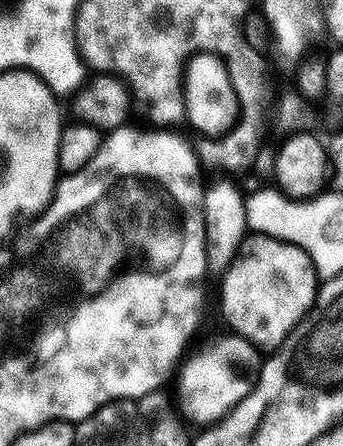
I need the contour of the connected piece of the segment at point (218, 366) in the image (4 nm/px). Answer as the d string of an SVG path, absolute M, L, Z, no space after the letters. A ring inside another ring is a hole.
M234 333L226 334L209 340L204 347L197 348L195 352L192 350L182 360L181 366L178 368L177 378L174 380L174 383L176 382L175 399L179 402L180 413L191 423L203 423L199 425L214 425L218 423L224 415L229 414L250 393L253 386L252 376L258 372L261 366L260 348L254 347L248 339L242 339L239 335Z

